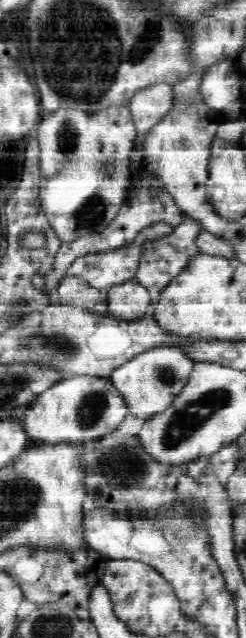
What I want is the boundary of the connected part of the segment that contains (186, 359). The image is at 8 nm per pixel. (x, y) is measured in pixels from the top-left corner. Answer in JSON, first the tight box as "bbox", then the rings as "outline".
{"bbox":[109,344,196,419],"outline":[[[163,344],[147,349],[144,353],[138,353],[130,358],[130,361],[114,369],[109,377],[112,378],[118,393],[125,398],[129,413],[134,417],[149,419],[172,405],[176,396],[188,383],[190,372],[195,365],[196,361],[180,346]]]}

